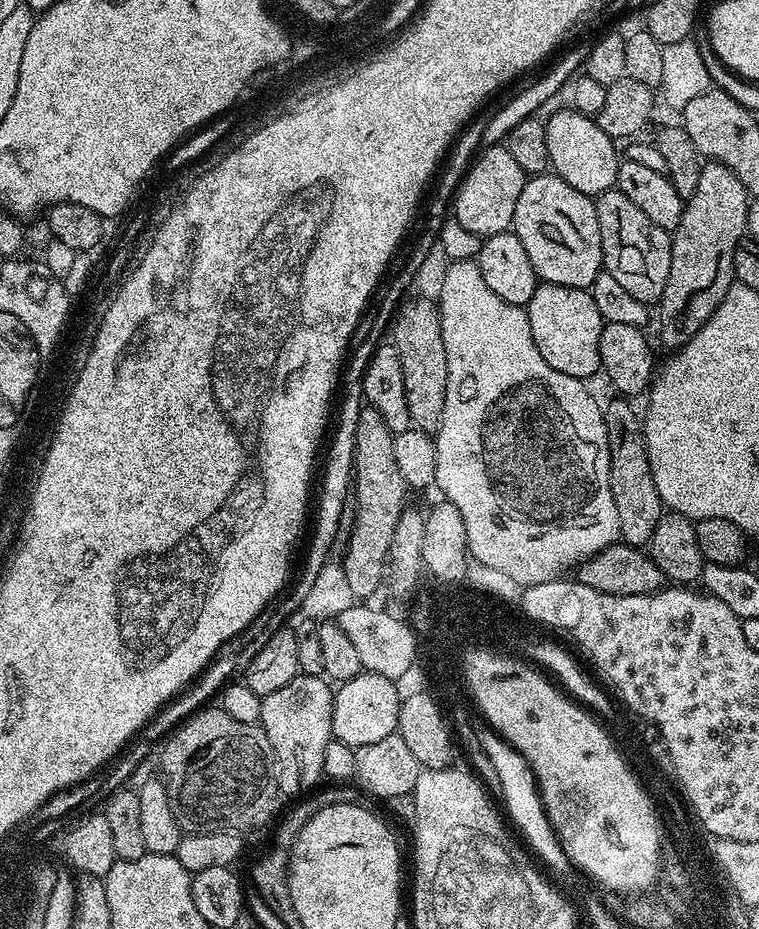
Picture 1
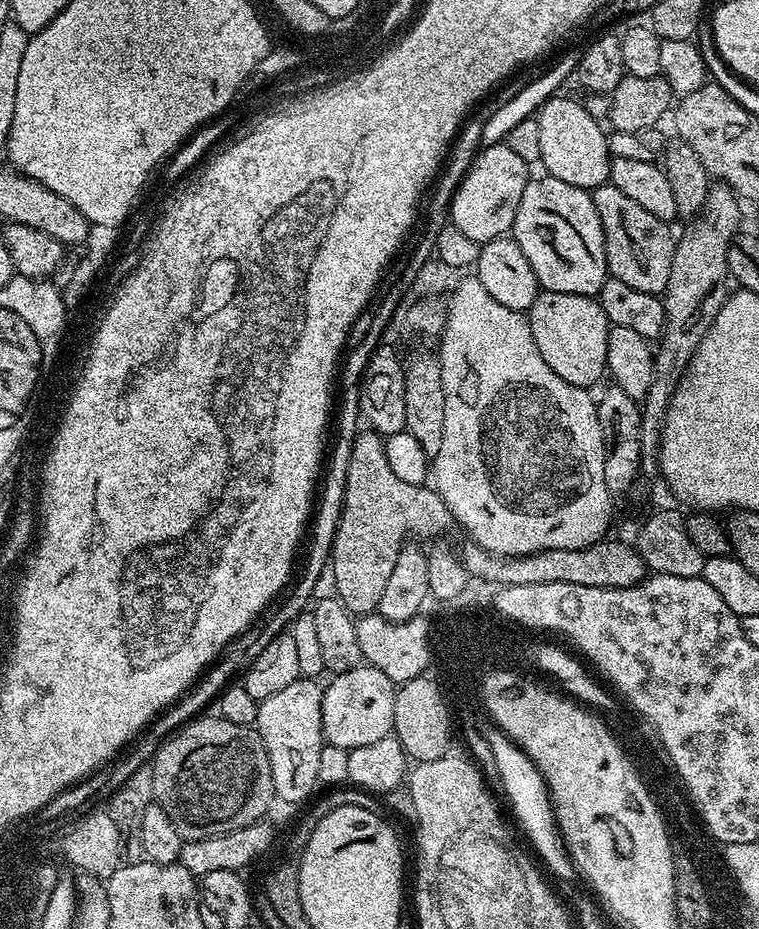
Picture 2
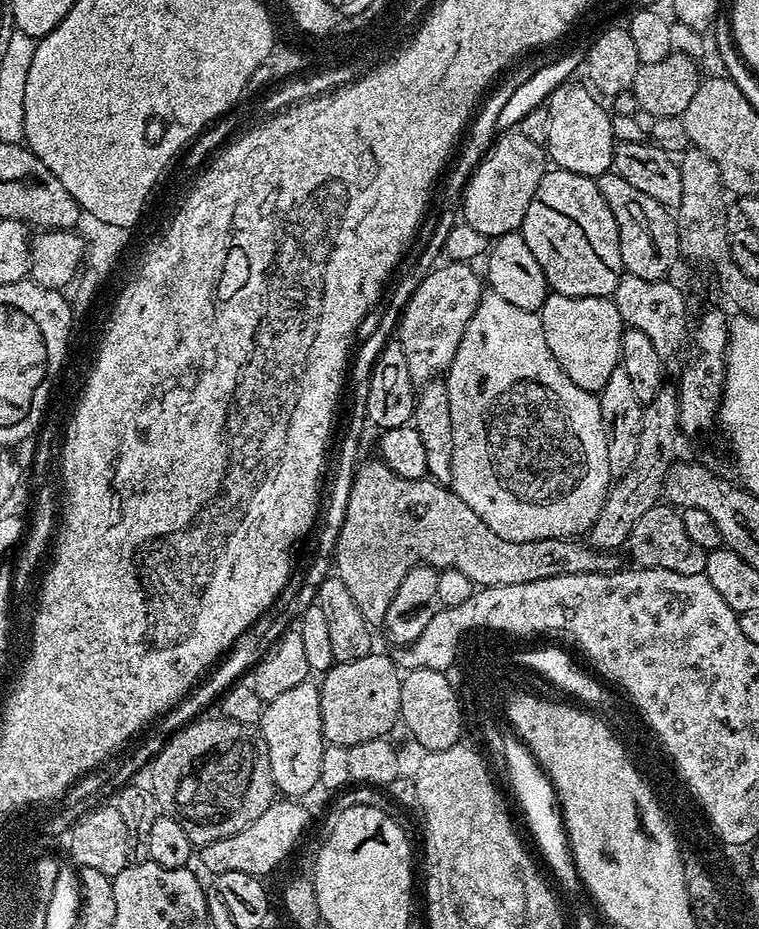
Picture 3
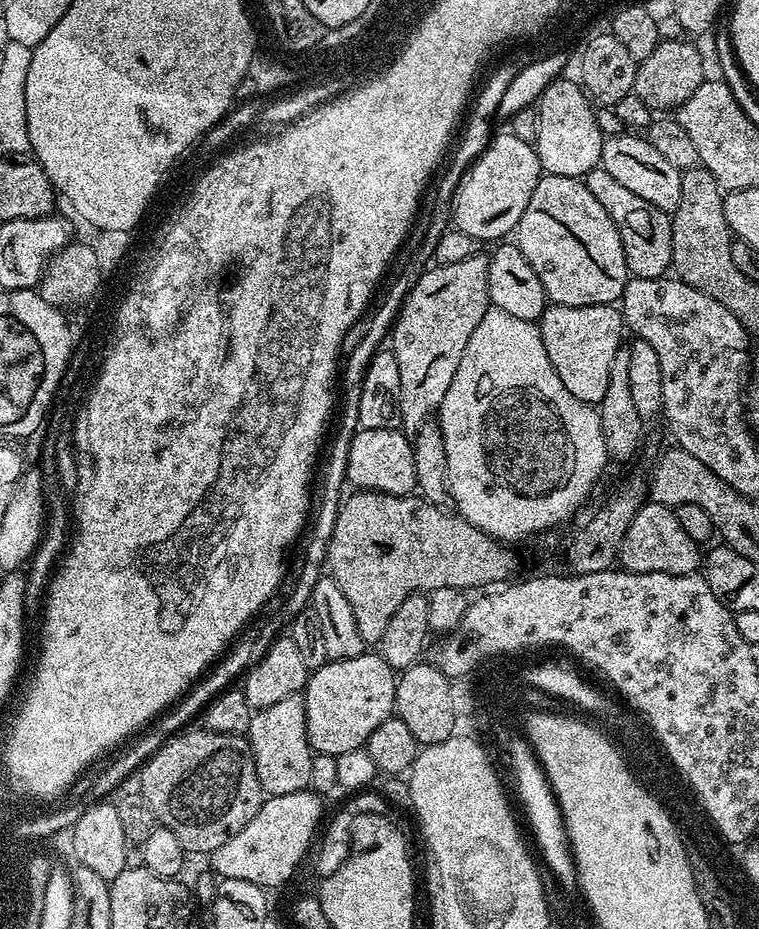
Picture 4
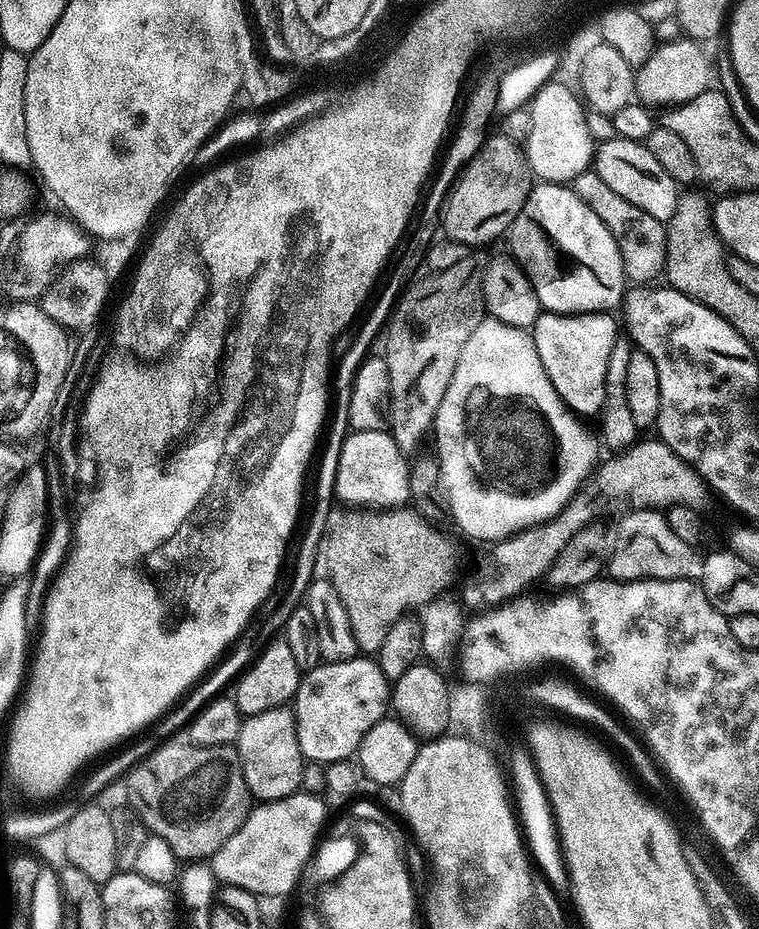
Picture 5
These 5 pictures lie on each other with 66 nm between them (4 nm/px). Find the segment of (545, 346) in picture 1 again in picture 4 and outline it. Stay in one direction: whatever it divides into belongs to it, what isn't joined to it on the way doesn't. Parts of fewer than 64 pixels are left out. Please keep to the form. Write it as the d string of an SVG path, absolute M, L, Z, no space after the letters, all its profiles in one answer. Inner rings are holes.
M552 304L545 307L538 327L546 354L558 378L562 378L562 386L566 386L566 390L583 404L599 405L610 379L610 366L622 346L623 340L620 339L626 336L626 325L619 307L610 304Z

